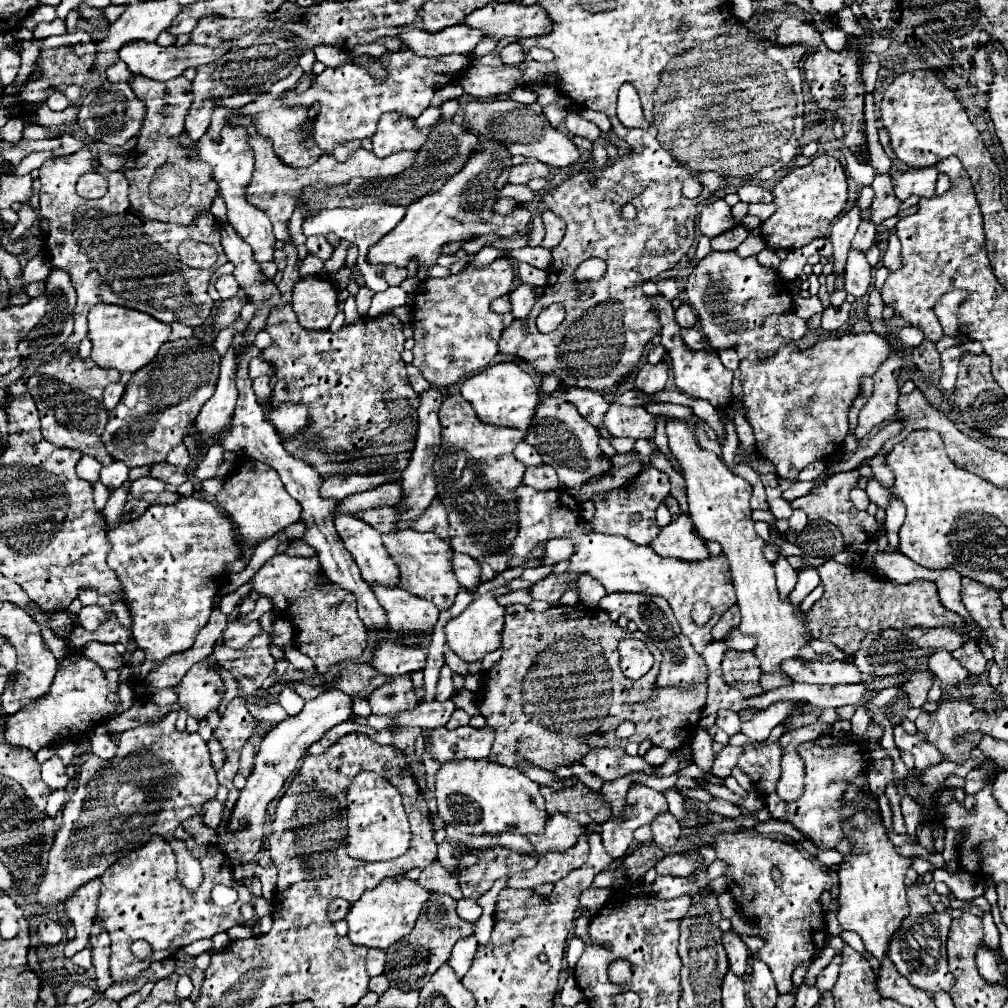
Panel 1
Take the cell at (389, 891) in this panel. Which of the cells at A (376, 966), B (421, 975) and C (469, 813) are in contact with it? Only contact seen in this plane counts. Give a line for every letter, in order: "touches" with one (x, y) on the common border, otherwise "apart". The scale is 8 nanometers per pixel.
A: touches (377, 948)
B: touches (413, 924)
C: apart

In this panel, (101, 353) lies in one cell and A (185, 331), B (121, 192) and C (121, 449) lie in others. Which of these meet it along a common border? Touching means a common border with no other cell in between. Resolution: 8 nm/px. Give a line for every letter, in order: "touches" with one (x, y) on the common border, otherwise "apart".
A: touches (170, 332)
B: touches (125, 307)
C: touches (152, 359)

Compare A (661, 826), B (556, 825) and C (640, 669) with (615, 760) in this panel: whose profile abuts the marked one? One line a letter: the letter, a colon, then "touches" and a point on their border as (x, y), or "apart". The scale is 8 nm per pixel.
A: apart
B: apart
C: apart

